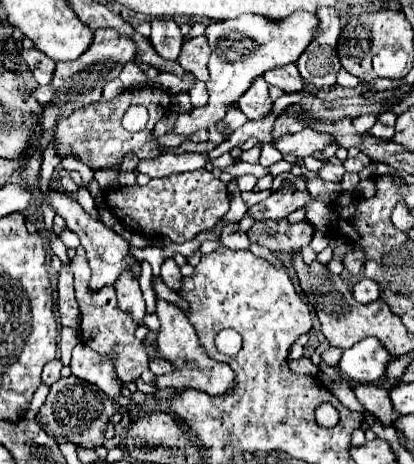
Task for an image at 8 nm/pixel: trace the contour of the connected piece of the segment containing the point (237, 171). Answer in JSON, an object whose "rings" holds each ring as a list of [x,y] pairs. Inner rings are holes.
{"rings":[[[237,160],[233,164],[224,169],[225,172],[231,174],[234,177],[240,177],[246,174],[252,174],[255,176],[255,166],[258,164],[249,164],[247,162]]]}

